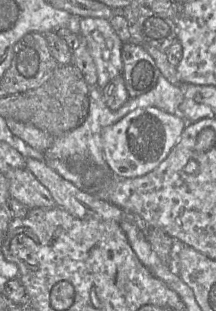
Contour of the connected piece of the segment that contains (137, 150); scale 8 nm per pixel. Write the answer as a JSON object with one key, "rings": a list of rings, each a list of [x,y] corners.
{"rings":[[[156,107],[135,109],[103,132],[106,163],[117,177],[133,178],[154,170],[180,138],[187,122],[181,115],[169,114]]]}

